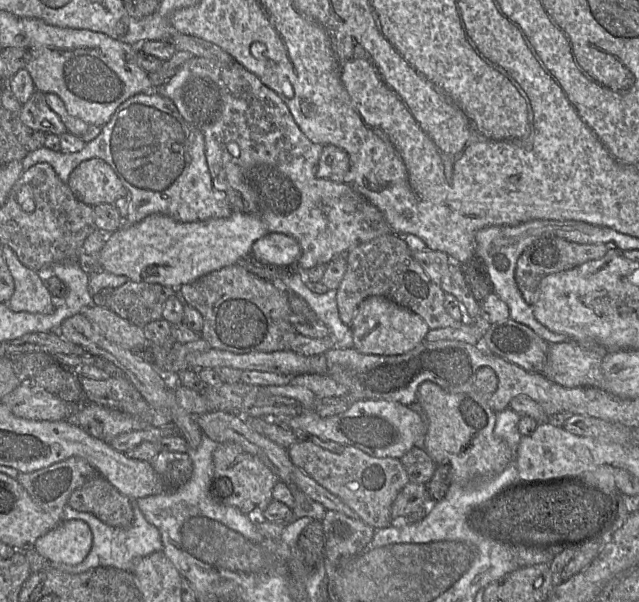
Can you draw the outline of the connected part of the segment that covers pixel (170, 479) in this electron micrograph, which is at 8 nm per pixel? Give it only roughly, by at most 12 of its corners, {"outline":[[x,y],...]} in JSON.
{"outline":[[160,451],[150,463],[167,491],[193,472],[188,453]]}

